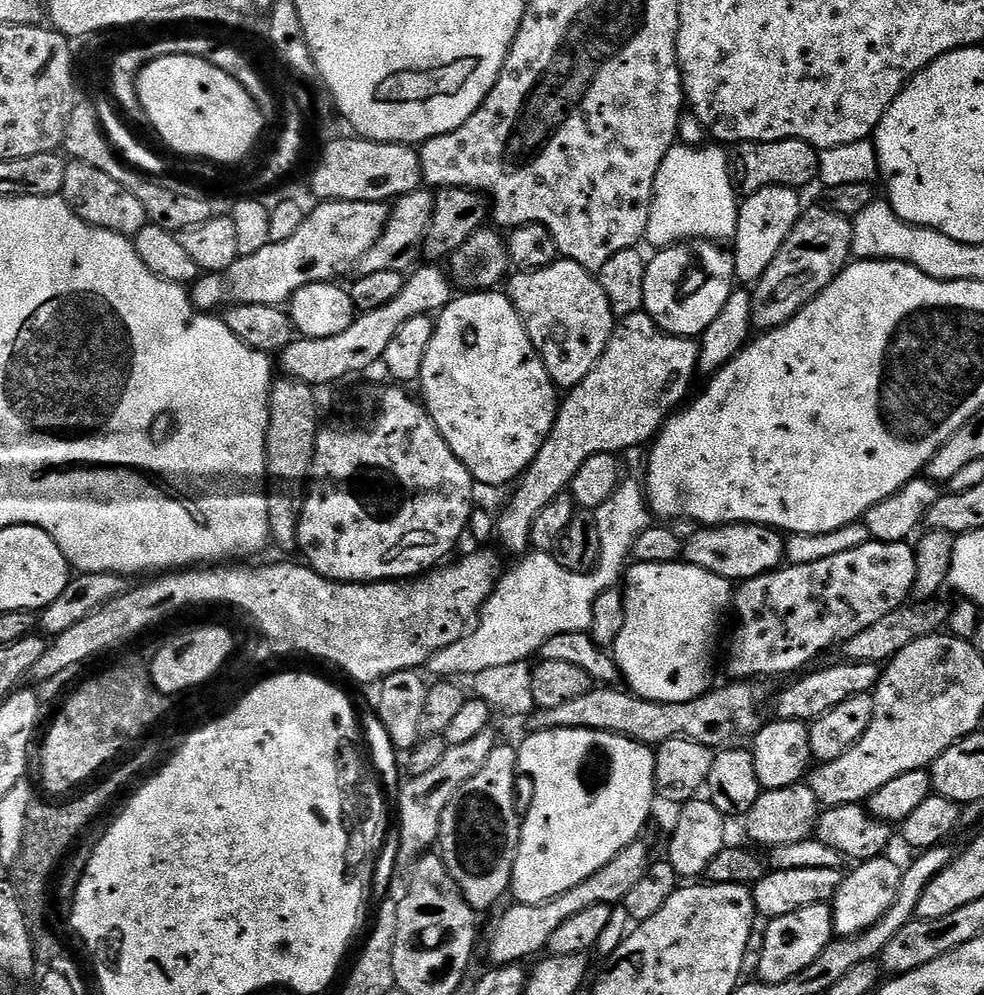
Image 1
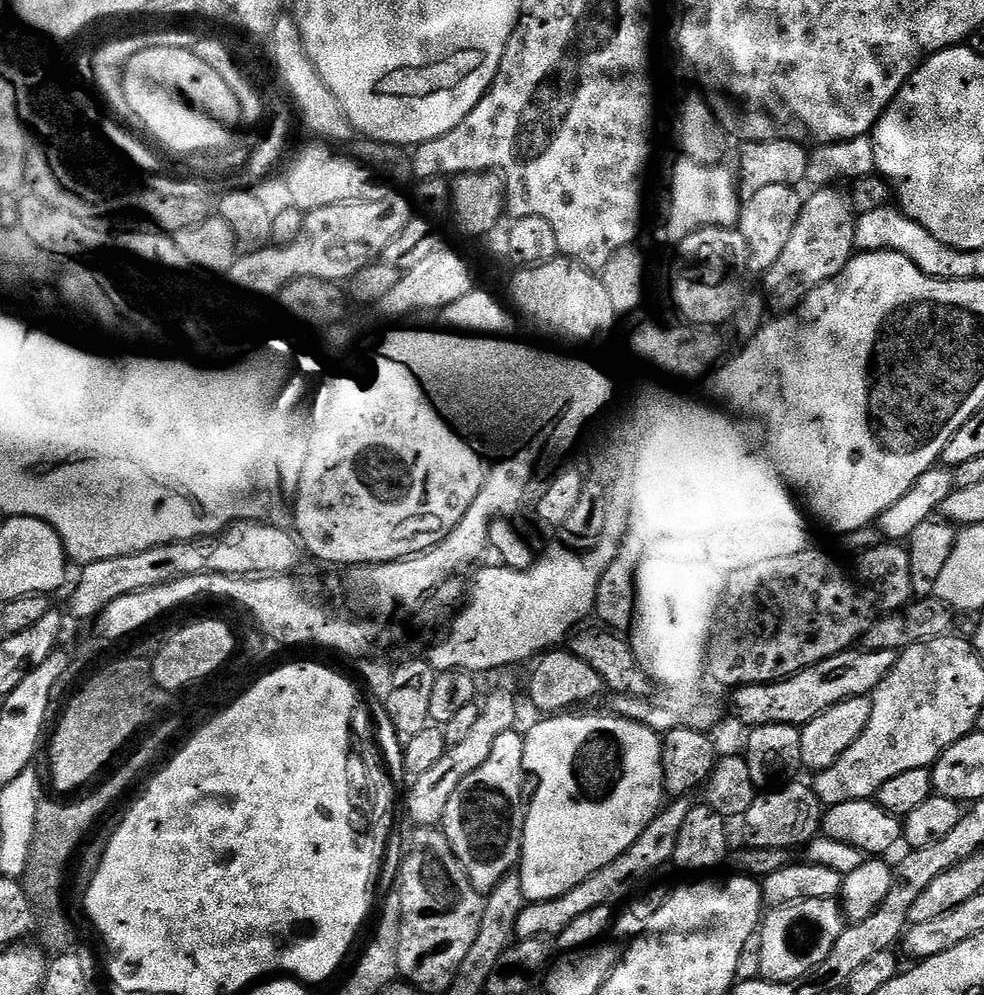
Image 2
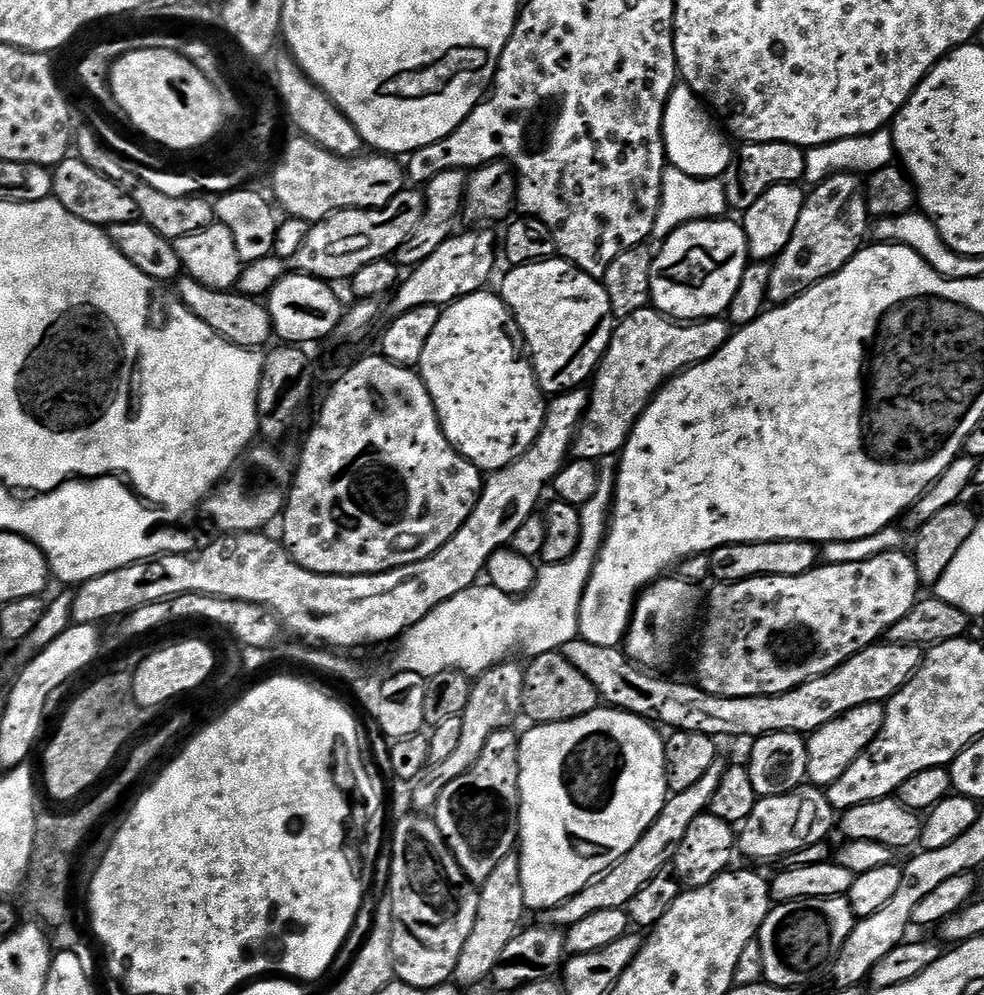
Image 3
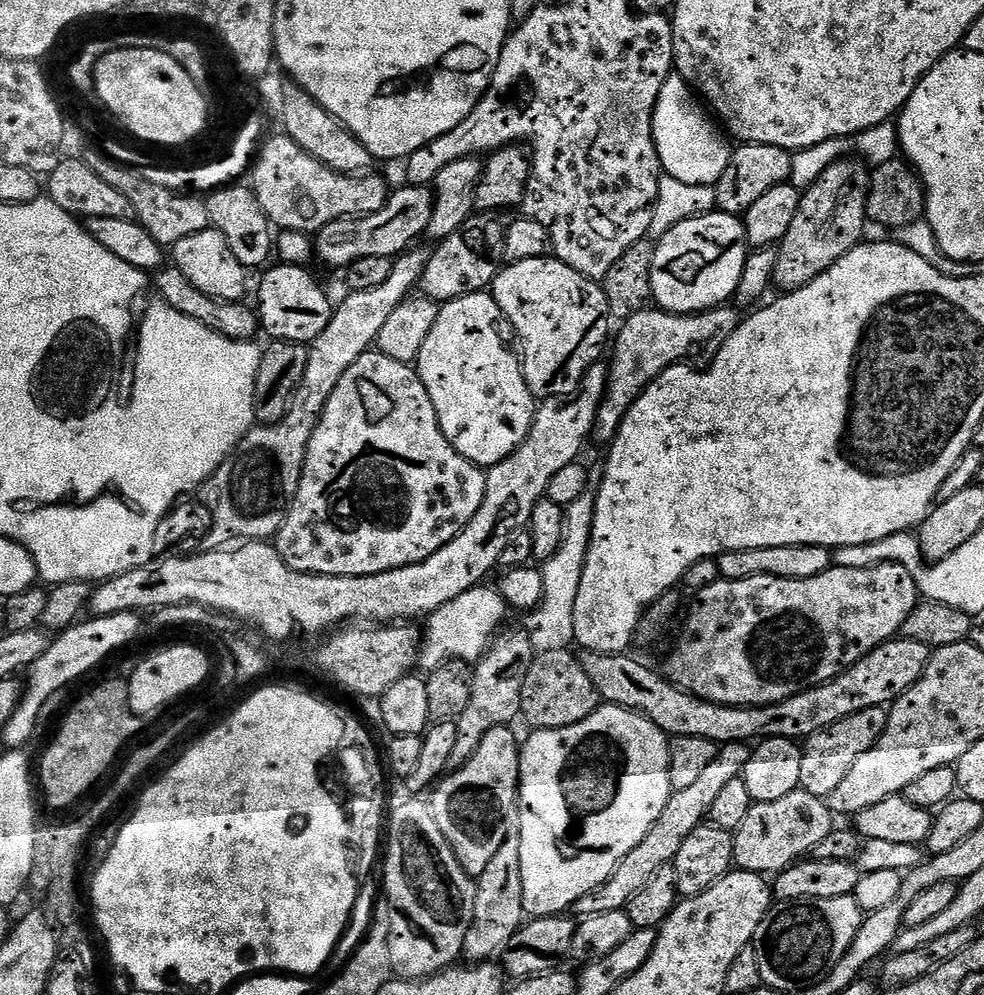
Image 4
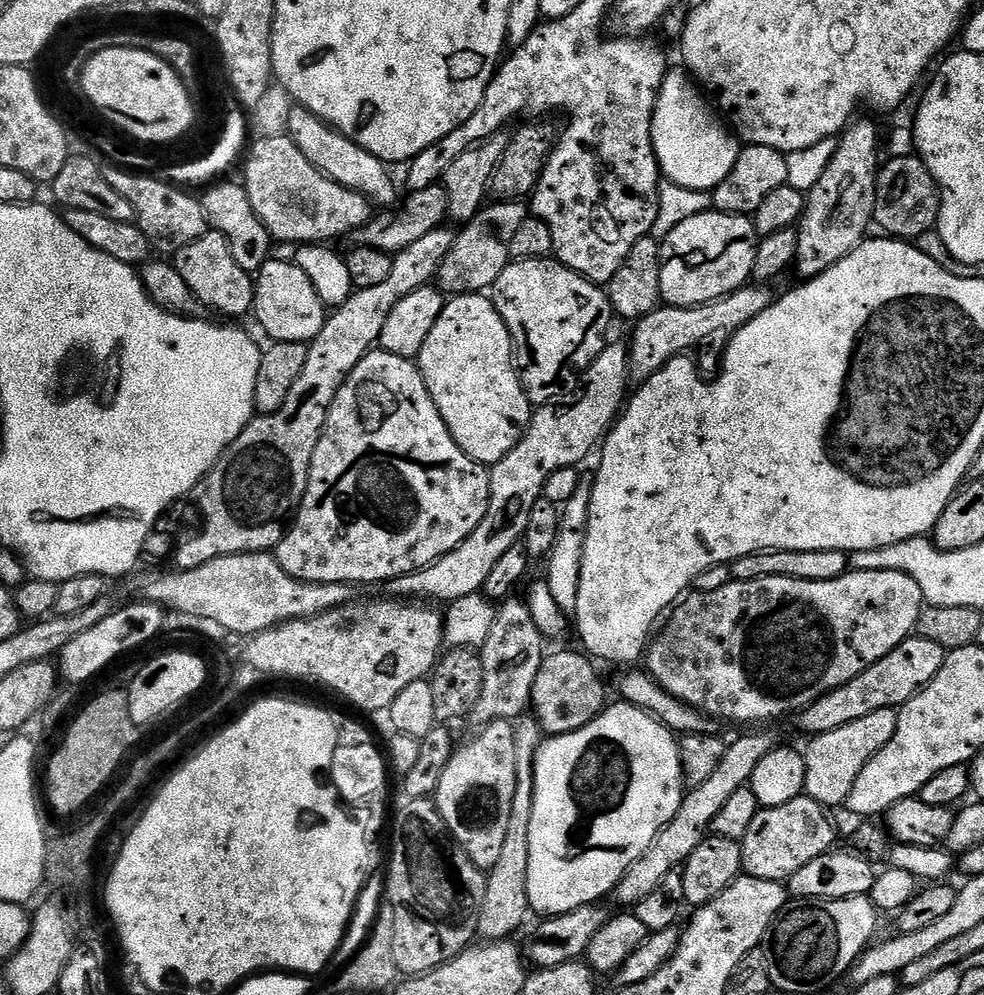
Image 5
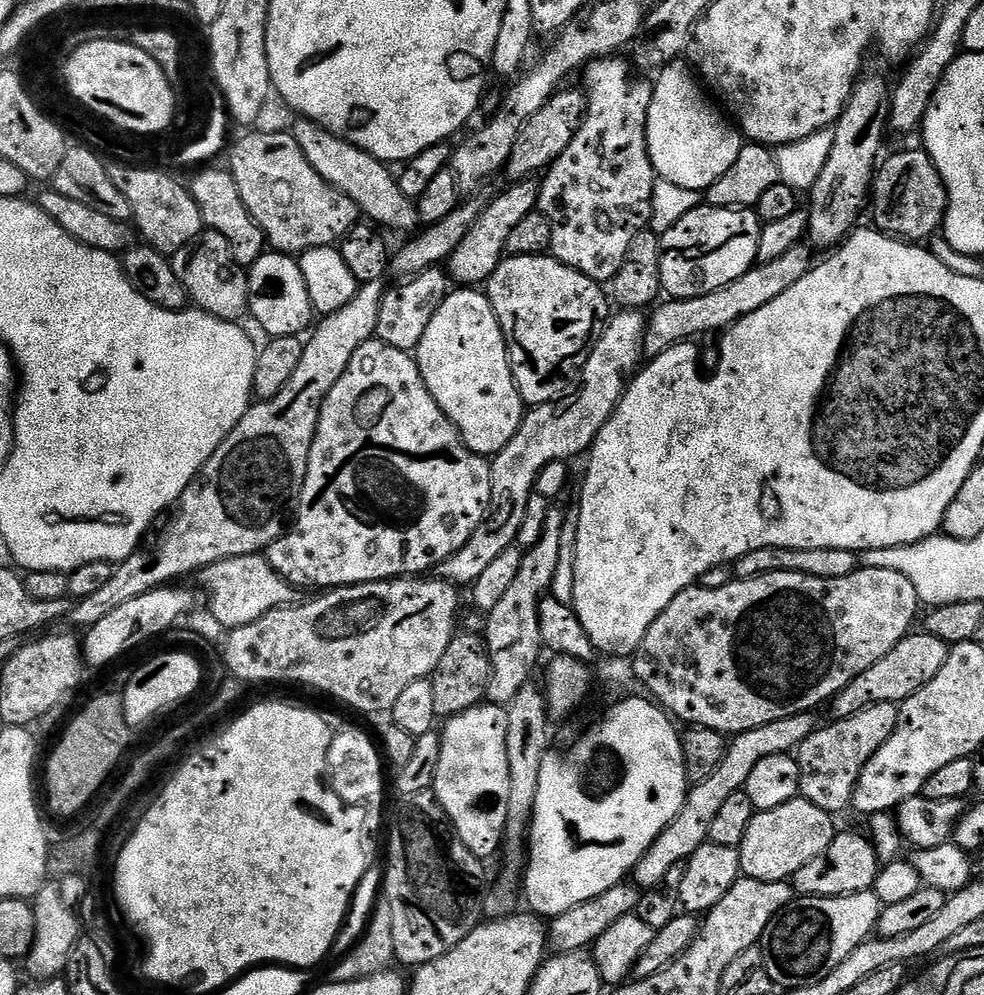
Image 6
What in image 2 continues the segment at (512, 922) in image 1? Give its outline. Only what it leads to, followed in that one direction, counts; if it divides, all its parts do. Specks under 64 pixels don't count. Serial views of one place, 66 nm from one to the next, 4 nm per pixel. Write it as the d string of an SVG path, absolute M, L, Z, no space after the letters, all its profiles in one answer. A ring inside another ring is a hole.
M676 798L663 805L662 811L654 817L642 830L642 834L632 845L614 862L602 866L590 878L578 882L574 890L570 890L565 896L559 896L553 900L537 900L535 902L525 903L523 910L516 919L515 935L522 940L533 938L559 937L570 922L574 922L581 914L586 914L589 910L598 910L598 906L612 908L629 899L632 893L645 883L660 867L671 861L674 854L674 846L678 846L678 834L682 834L682 822L686 822L686 814L694 807L693 801L688 798ZM672 803L672 804L668 804ZM652 872L652 873L651 873ZM545 932L545 933L544 933Z

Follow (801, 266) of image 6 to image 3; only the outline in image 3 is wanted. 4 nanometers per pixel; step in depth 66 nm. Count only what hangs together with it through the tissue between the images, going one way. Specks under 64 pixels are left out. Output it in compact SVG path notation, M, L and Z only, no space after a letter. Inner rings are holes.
M651 306L623 317L612 329L610 346L590 381L588 409L578 429L585 450L593 452L588 454L596 457L608 451L619 453L653 396L679 372L710 359L729 335L730 324L724 318L677 322Z

